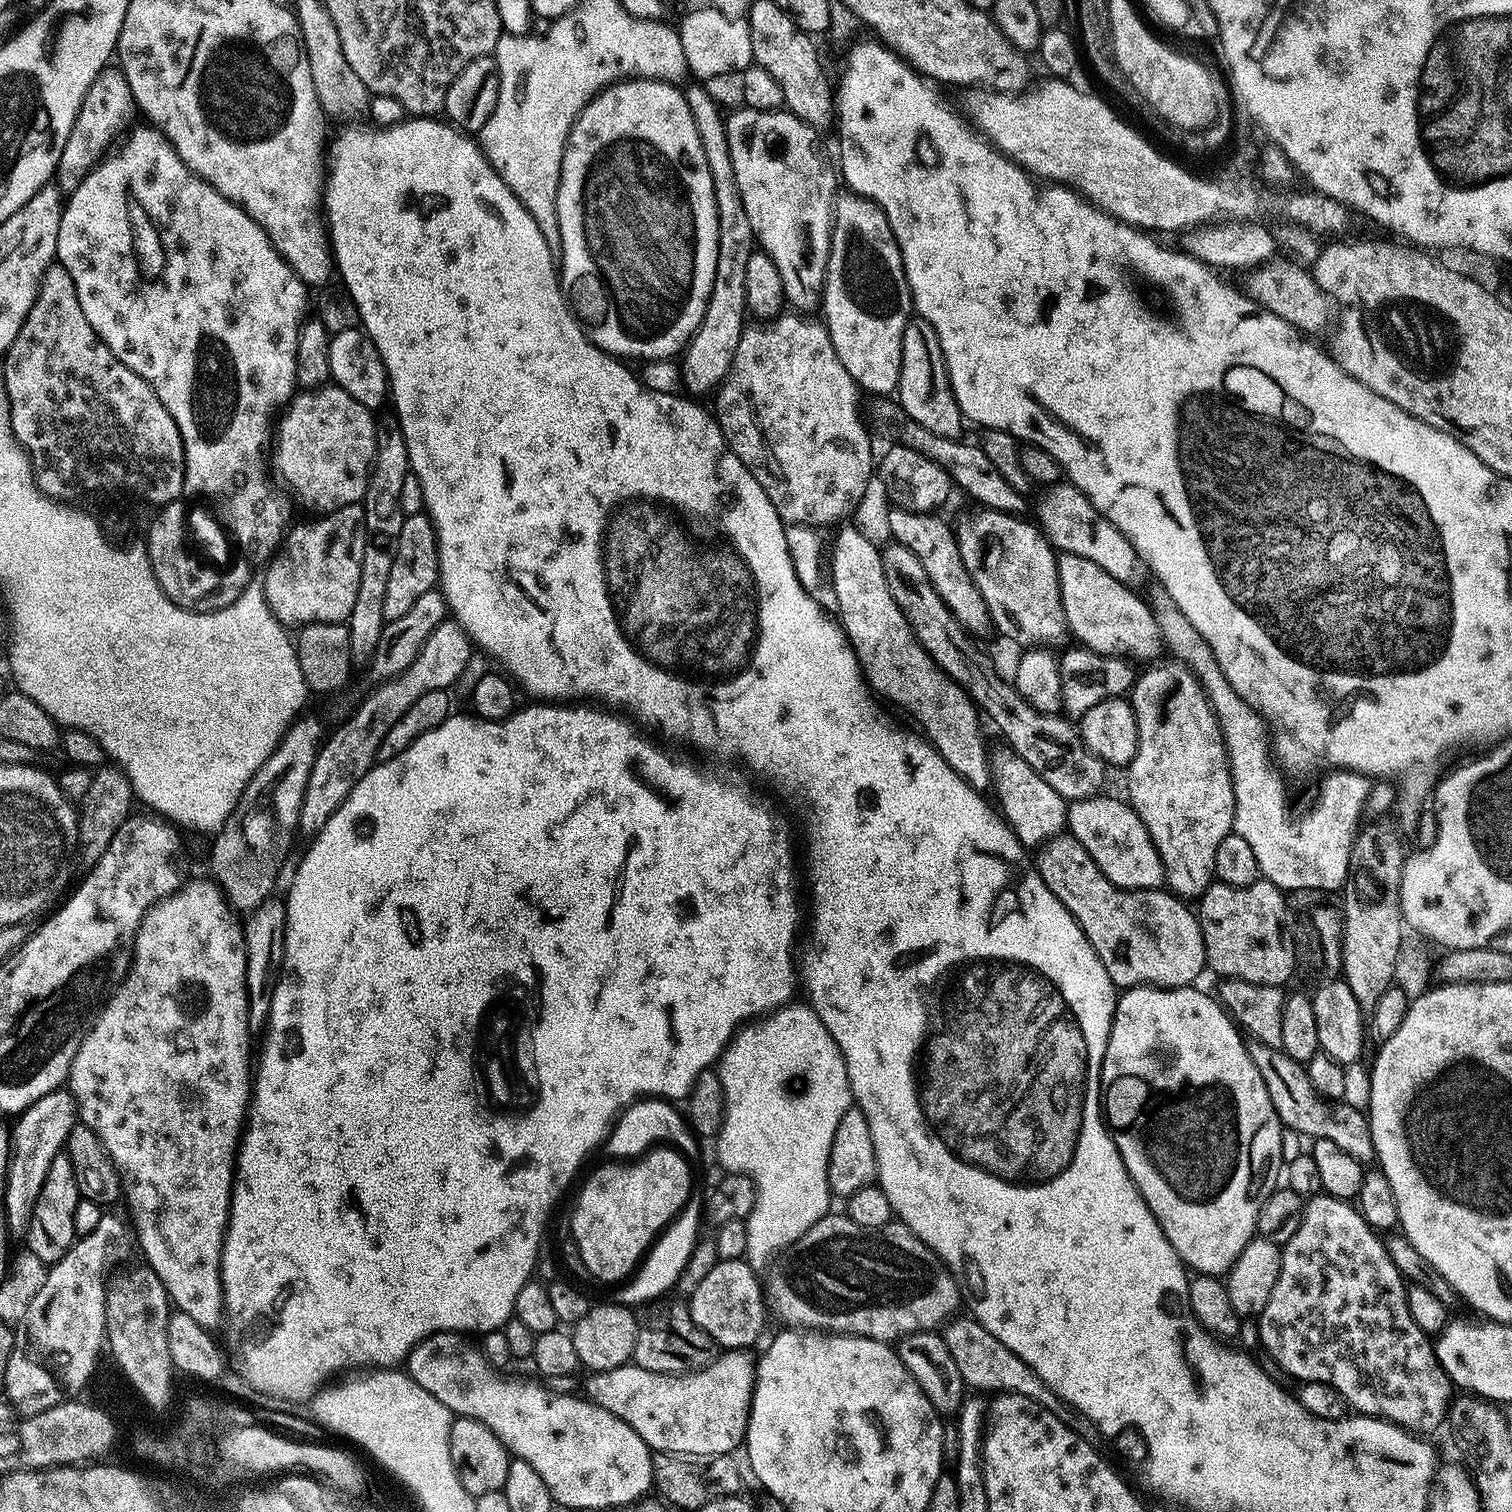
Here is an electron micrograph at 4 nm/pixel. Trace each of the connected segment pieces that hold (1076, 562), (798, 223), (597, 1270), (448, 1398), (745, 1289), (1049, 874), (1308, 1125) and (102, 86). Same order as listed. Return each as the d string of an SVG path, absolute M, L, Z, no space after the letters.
M1065 552L1057 559L1056 569L1067 631L1073 632L1083 647L1089 652L1101 652L1103 656L1119 656L1133 661L1152 662L1159 657L1156 655L1160 648L1162 652L1160 621L1154 618L1143 595L1127 588L1119 575L1111 576L1108 568L1072 552Z
M740 106L727 113L724 130L746 218L750 218L755 243L772 259L774 266L778 266L785 301L791 307L793 304L796 310L808 310L804 308L812 308L815 304L817 307L822 300L824 278L828 275L834 197L838 192L838 172L824 161L820 153L820 144L816 141L817 129L787 110L759 112Z
M656 1146L645 1152L639 1158L633 1159L631 1162L608 1162L605 1168L600 1168L597 1172L592 1172L588 1176L588 1181L580 1188L580 1197L576 1200L576 1209L572 1212L572 1236L580 1243L580 1260L584 1263L584 1268L596 1280L605 1280L606 1283L612 1284L624 1282L629 1279L630 1270L635 1269L641 1258L649 1251L654 1241L665 1228L676 1219L684 1208L684 1204L688 1201L688 1196L694 1191L692 1185L692 1172L688 1169L689 1161L675 1147L672 1146Z
M438 1332L428 1339L420 1341L415 1348L408 1354L406 1361L406 1371L414 1382L418 1382L418 1386L422 1386L422 1390L426 1390L430 1394L434 1394L434 1398L442 1402L444 1407L460 1418L469 1420L477 1420L482 1422L492 1431L497 1438L504 1442L504 1447L515 1459L530 1462L530 1466L534 1466L534 1470L538 1470L538 1474L542 1474L542 1482L546 1482L546 1486L550 1486L550 1494L553 1501L557 1505L565 1504L568 1508L617 1508L623 1509L625 1505L634 1504L637 1501L645 1499L653 1491L654 1481L652 1479L652 1458L653 1453L650 1451L648 1443L643 1440L638 1433L626 1422L622 1422L614 1414L610 1414L604 1409L600 1409L591 1401L582 1400L580 1402L574 1396L555 1396L552 1392L542 1392L538 1388L531 1388L528 1384L511 1384L508 1380L499 1380L499 1375L494 1374L493 1369L489 1368L488 1363L484 1360L484 1354L479 1347L467 1344L463 1335L455 1332Z
M719 1259L713 1269L698 1284L686 1307L694 1321L706 1335L724 1350L748 1350L764 1328L766 1292L757 1269L748 1265L747 1259Z
M1068 834L1056 843L1046 854L1036 860L1038 874L1046 886L1056 895L1056 901L1076 920L1085 939L1088 940L1106 974L1117 989L1127 990L1137 986L1158 988L1186 988L1197 983L1200 971L1205 971L1204 939L1195 911L1187 908L1183 899L1168 890L1125 890L1115 888L1102 874L1102 870L1090 858L1088 851Z
M1255 1042L1248 1044L1248 1053L1258 1066L1258 1074L1262 1074L1262 1082L1266 1082L1266 1090L1270 1094L1270 1102L1274 1102L1274 1110L1280 1115L1280 1123L1285 1129L1301 1132L1307 1138L1329 1140L1341 1150L1346 1150L1350 1158L1365 1166L1376 1160L1374 1138L1369 1117L1359 1108L1343 1102L1331 1105L1332 1116L1324 1109L1325 1101L1320 1099L1311 1084L1305 1065L1298 1060L1290 1059L1282 1050L1266 1047Z
M116 66L104 68L90 85L80 108L76 109L76 121L62 150L58 176L65 189L77 188L84 181L84 176L100 162L112 138L133 110L132 91L124 73Z

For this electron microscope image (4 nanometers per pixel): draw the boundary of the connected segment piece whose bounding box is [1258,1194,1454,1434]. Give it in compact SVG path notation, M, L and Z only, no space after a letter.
M1327 1194L1313 1196L1305 1203L1298 1230L1294 1230L1292 1237L1282 1246L1278 1282L1274 1282L1274 1290L1270 1290L1270 1298L1258 1317L1260 1340L1264 1343L1265 1350L1276 1359L1277 1366L1282 1371L1297 1376L1297 1381L1313 1380L1334 1386L1351 1407L1352 1404L1356 1407L1353 1409L1357 1413L1378 1416L1415 1433L1428 1434L1424 1432L1432 1432L1440 1423L1445 1423L1448 1409L1454 1400L1454 1385L1451 1378L1444 1373L1444 1367L1436 1360L1433 1341L1416 1325L1414 1318L1410 1318L1409 1306L1405 1300L1407 1292L1405 1279L1384 1248L1384 1240L1364 1220L1360 1212L1347 1200L1339 1200Z

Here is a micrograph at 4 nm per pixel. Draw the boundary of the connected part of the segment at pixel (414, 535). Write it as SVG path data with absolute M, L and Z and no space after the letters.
M419 514L405 515L400 535L394 541L394 566L390 568L390 582L386 586L386 606L384 607L385 621L397 620L422 598L422 594L433 591L438 584L440 570L440 545L436 536L436 525L431 516Z

